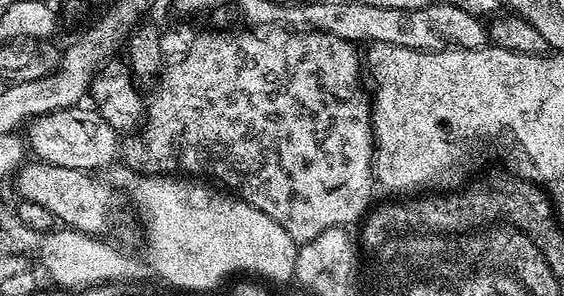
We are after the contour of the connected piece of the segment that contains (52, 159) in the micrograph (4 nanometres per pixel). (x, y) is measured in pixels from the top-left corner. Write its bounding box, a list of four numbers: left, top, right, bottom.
[25,107,121,173]

